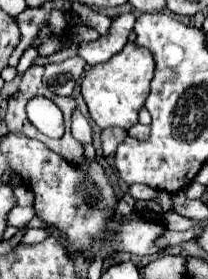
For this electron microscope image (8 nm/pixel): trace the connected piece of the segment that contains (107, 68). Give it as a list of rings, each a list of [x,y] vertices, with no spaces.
[[[126,43],[120,53],[110,57],[106,63],[92,65],[86,71],[86,77],[82,81],[82,95],[88,105],[92,121],[100,127],[120,127],[128,131],[132,125],[138,123],[138,111],[144,107],[144,101],[150,93],[150,81],[154,75],[154,57],[148,49]]]

